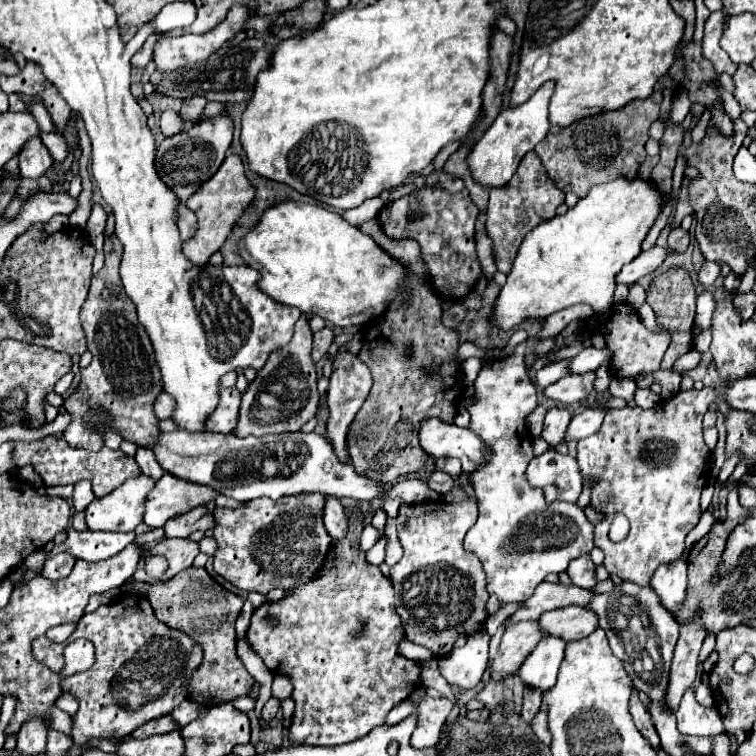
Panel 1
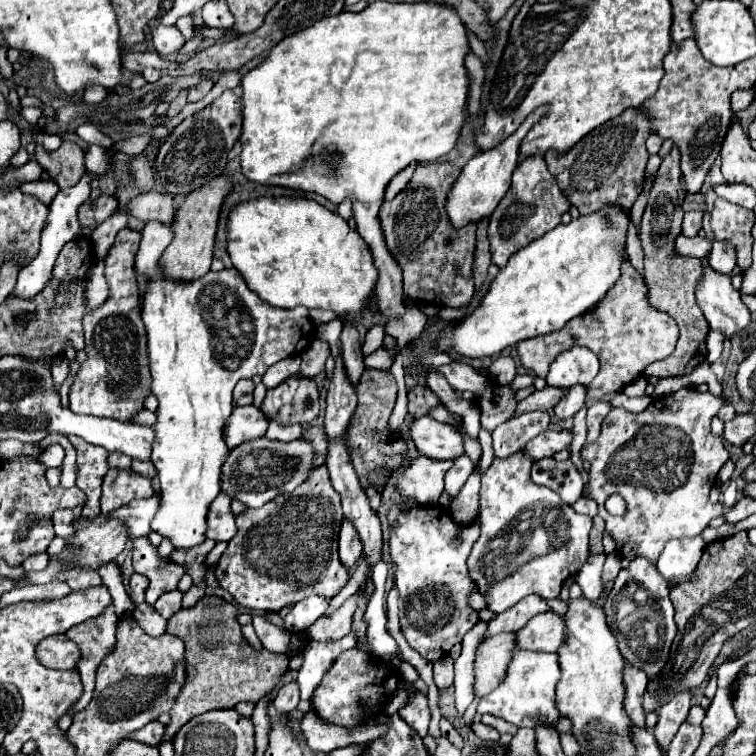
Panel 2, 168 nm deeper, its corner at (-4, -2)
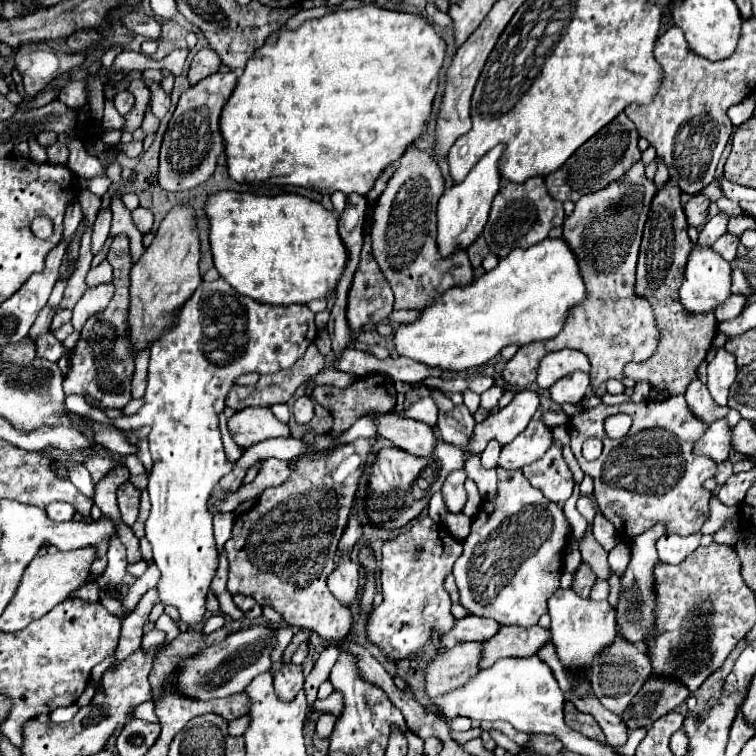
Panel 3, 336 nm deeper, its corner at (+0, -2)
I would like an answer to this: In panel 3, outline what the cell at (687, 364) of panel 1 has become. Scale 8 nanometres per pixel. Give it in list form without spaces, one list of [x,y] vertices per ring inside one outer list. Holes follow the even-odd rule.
[[[732,294],[730,298],[726,298],[722,304],[718,304],[718,306],[714,308],[716,320],[722,322],[722,320],[732,320],[732,318],[736,318],[736,316],[742,312],[744,304],[746,304],[746,296]]]

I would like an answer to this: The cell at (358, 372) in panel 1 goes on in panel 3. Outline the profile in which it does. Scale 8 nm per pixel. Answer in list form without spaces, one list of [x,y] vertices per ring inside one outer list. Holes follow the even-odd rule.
[[[366,232],[360,264],[348,292],[346,316],[350,330],[358,330],[360,326],[368,323],[378,325],[386,321],[388,314],[392,312],[392,304],[394,304],[392,290],[384,274],[380,272],[378,262],[372,256],[370,236]]]

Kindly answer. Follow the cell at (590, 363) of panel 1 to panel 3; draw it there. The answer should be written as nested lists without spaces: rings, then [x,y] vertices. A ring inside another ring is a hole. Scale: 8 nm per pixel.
[[[558,350],[558,352],[546,354],[538,364],[536,384],[540,388],[550,388],[556,380],[560,380],[560,378],[564,378],[576,370],[582,370],[582,372],[590,370],[590,362],[582,352]]]

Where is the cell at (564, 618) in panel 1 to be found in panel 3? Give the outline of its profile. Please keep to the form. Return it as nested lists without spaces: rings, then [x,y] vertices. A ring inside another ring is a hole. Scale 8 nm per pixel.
[[[504,626],[494,638],[482,642],[480,668],[490,668],[498,658],[526,658],[542,648],[542,642],[550,638],[550,630],[536,626]]]

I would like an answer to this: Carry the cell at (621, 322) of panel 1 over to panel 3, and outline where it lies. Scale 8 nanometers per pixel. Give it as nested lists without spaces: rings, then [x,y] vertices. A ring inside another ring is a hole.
[[[636,162],[618,182],[610,182],[606,190],[586,194],[586,198],[576,202],[574,212],[562,224],[562,240],[566,240],[578,258],[578,268],[586,282],[586,302],[570,310],[570,318],[566,318],[566,326],[558,338],[550,338],[550,342],[530,342],[530,346],[522,346],[518,354],[506,362],[500,372],[506,384],[516,388],[534,384],[540,358],[558,348],[580,350],[588,356],[590,386],[600,386],[610,378],[622,380],[622,368],[628,362],[648,360],[656,352],[660,332],[652,308],[646,298],[634,294],[638,248],[656,192],[654,182],[646,178],[644,164]]]

